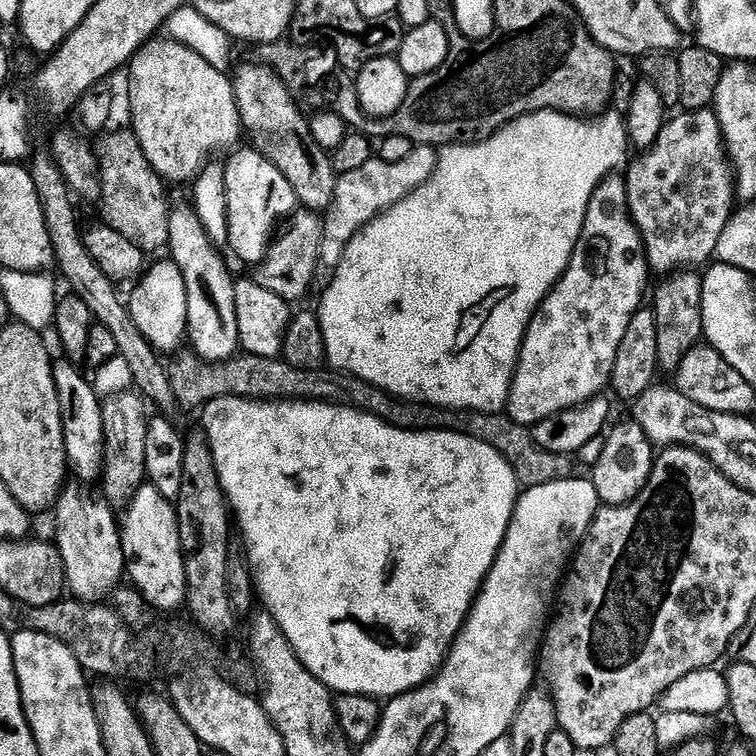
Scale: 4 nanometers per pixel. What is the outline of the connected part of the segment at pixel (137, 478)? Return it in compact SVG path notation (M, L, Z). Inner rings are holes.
M132 390L114 393L102 400L102 430L105 432L102 496L116 510L123 509L146 480L146 430L150 416L144 413L144 406L145 401Z

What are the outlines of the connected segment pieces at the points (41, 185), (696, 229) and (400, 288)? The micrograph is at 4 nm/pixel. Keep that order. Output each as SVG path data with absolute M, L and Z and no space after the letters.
M46 152L36 155L34 164L30 166L30 171L34 178L35 189L38 190L39 200L42 202L43 217L46 218L47 232L50 234L56 266L59 266L63 276L73 285L71 287L87 302L97 322L90 328L84 360L85 363L88 362L92 365L92 368L99 368L117 355L120 350L120 342L115 329L113 332L110 327L104 324L121 326L130 317L127 307L122 300L120 302L114 290L113 281L94 262L88 248L85 247L82 228L78 226L78 216L72 202L72 193L51 155Z
M684 110L681 113L673 120L672 117L665 119L658 138L637 155L640 157L632 165L627 165L628 206L632 221L644 239L644 254L653 273L670 274L696 266L692 264L707 265L715 257L718 238L722 238L722 230L732 218L732 200L737 199L734 168L725 149L723 130L715 111Z
M545 110L543 112L529 112L527 116L519 116L518 119L512 121L510 124L504 125L499 132L493 132L487 138L477 139L475 142L453 142L445 144L439 149L440 157L436 160L436 169L432 172L432 177L429 180L421 179L417 183L414 191L408 196L403 196L396 204L392 204L379 216L373 217L371 221L354 239L350 242L350 246L346 246L346 250L342 254L340 264L336 267L332 274L331 280L327 281L324 292L324 297L320 300L320 308L318 307L318 315L321 324L322 334L325 340L325 354L326 360L333 369L348 372L352 376L360 376L366 382L370 382L374 386L378 386L382 390L386 390L391 396L400 396L403 400L414 400L425 406L435 406L445 410L471 410L474 412L494 412L499 413L501 409L507 405L508 395L512 389L512 375L516 373L516 363L520 357L520 347L524 341L524 335L528 329L528 324L532 320L532 316L540 308L540 303L548 296L548 291L560 281L560 276L566 270L566 266L570 262L570 258L574 254L574 246L580 237L580 231L584 225L586 218L586 210L590 198L594 194L594 190L607 176L613 175L617 171L616 168L620 163L625 163L624 155L630 152L630 141L628 139L628 129L626 127L626 120L623 115L620 116L613 110L608 110L599 117L600 120L595 124L595 119L581 118L576 114L569 114L567 112L560 112L557 110Z

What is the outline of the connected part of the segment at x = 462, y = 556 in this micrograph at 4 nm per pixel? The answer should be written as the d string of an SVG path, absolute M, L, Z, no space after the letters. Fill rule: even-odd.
M296 398L296 408L287 408L283 402L261 402L259 399L249 399L250 414L248 415L248 431L242 438L237 439L239 446L236 452L220 452L218 463L216 464L217 474L220 476L220 484L227 497L227 503L234 513L235 519L240 519L248 527L248 533L244 536L244 544L248 547L248 564L252 567L252 580L256 583L256 588L260 591L260 600L266 611L276 619L282 634L294 646L298 658L319 680L331 688L333 693L345 693L350 696L364 696L371 698L391 698L400 696L404 692L410 692L414 688L419 688L421 684L427 683L440 670L440 665L444 663L449 655L452 643L456 641L456 635L464 627L469 612L472 611L472 603L476 600L476 595L480 592L480 587L488 576L488 571L492 569L492 563L496 560L498 550L504 541L504 535L508 529L508 523L512 521L512 512L516 508L518 499L518 481L516 472L512 465L508 463L498 450L494 450L486 442L476 440L463 432L455 430L413 430L411 428L399 428L396 424L389 424L381 416L375 416L372 412L365 412L351 406L345 406L335 402L325 402L316 400L316 408L304 408L304 398ZM250 445L252 452L247 454L244 446Z

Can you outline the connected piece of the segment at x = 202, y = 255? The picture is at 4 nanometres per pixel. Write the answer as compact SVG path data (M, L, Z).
M173 209L170 213L170 234L168 235L167 247L170 258L180 268L182 274L200 274L202 276L207 292L216 308L218 315L223 323L224 334L222 334L222 342L218 348L208 348L206 344L200 346L197 353L204 360L212 363L221 362L235 355L239 351L240 335L238 334L238 312L235 309L235 291L234 276L228 272L223 258L218 254L219 249L210 242L205 228L195 209L188 210Z

